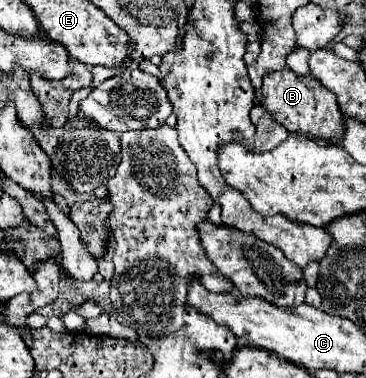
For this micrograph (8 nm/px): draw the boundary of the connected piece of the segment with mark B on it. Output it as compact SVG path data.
M289 68L281 72L267 72L263 78L263 86L261 90L257 90L255 96L257 102L273 116L273 120L285 126L289 132L301 130L303 134L321 136L335 142L339 142L343 136L345 120L339 112L335 94L331 94L331 90L327 90L311 76L299 76Z

